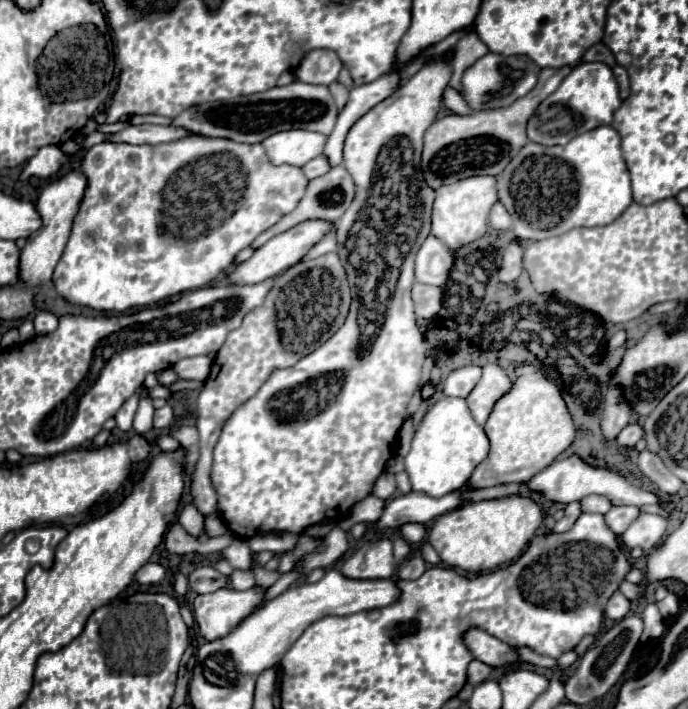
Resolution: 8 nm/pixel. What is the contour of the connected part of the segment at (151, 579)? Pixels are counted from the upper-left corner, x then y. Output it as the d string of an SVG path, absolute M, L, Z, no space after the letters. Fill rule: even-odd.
M147 563L137 571L135 581L143 583L143 585L153 585L153 583L159 583L165 577L165 573L167 573L167 569L161 563Z

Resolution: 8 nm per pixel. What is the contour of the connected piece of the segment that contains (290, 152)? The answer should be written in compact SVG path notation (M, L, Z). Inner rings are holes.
M297 129L267 137L263 141L263 147L273 165L303 167L305 163L323 153L325 141L313 141L313 133Z

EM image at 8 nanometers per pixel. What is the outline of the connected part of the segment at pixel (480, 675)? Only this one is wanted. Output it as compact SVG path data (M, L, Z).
M473 659L473 661L469 663L469 669L467 669L467 681L469 681L471 685L479 685L479 683L483 683L485 679L489 679L493 673L495 673L495 669L493 669L491 665L487 665L487 663L479 661L479 659Z

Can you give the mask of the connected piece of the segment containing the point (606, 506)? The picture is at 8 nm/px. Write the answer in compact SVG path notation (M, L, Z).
M589 495L585 499L581 499L581 511L583 513L607 513L611 509L609 499L601 497L601 495Z

